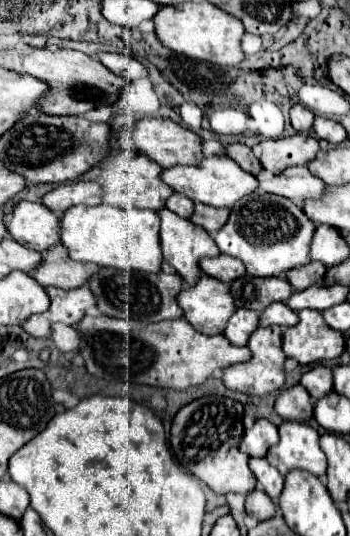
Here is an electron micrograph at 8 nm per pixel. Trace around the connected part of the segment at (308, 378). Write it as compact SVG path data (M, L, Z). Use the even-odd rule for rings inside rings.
M317 365L311 371L303 373L301 377L301 385L309 391L311 399L317 401L323 395L327 395L333 389L333 379L331 379L331 367L325 365Z

